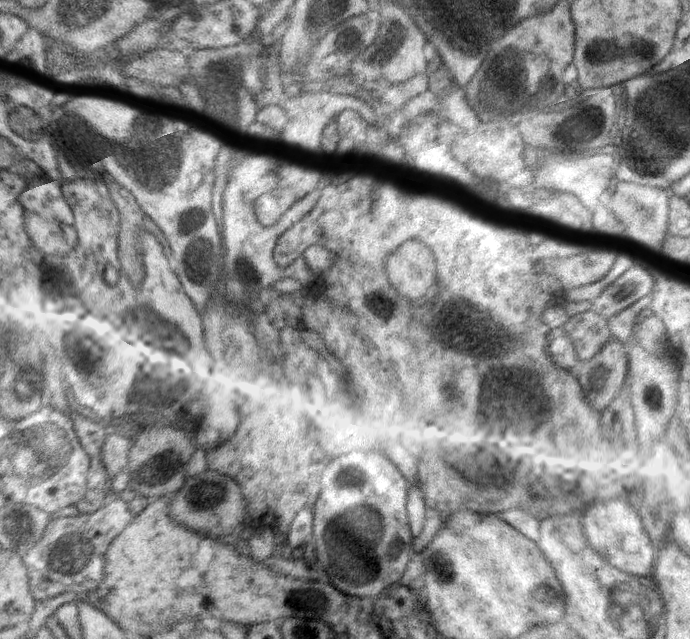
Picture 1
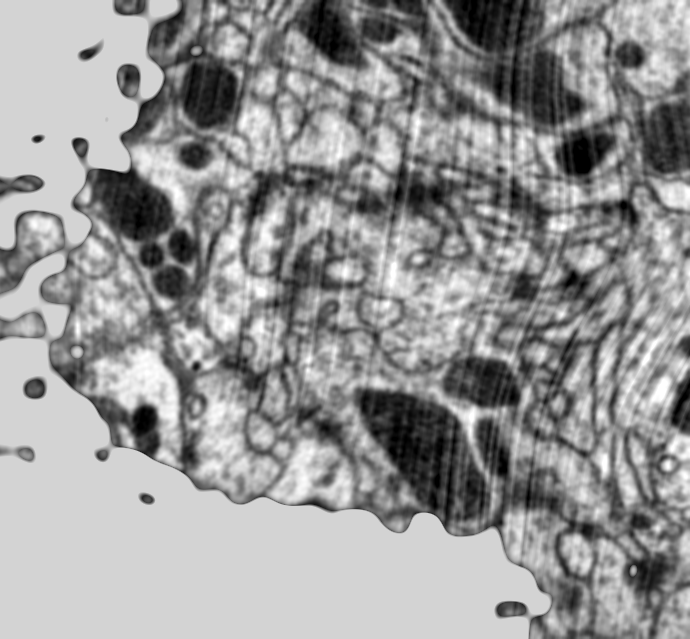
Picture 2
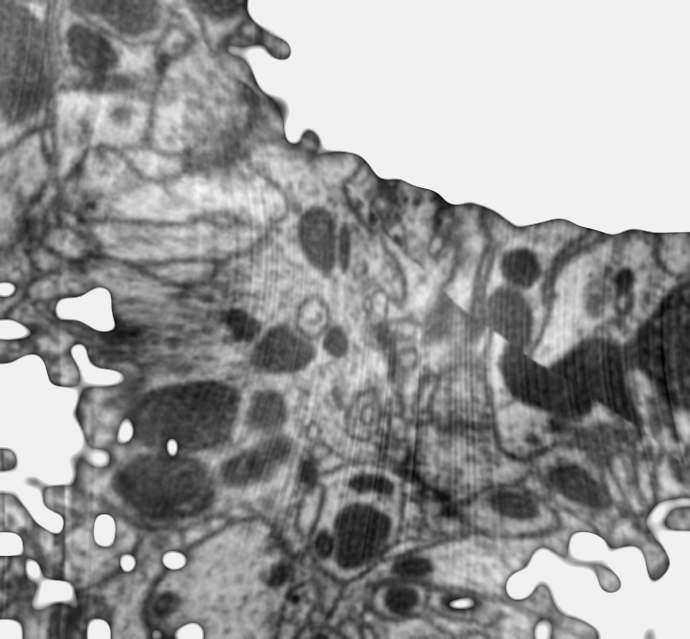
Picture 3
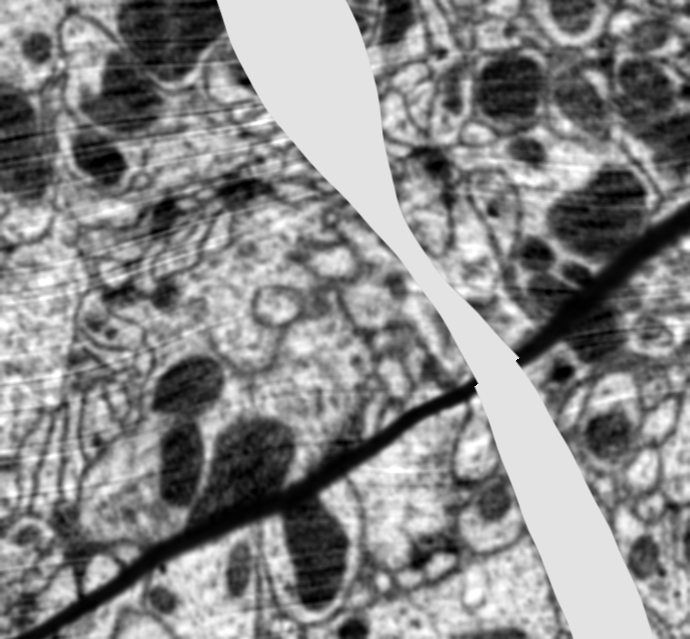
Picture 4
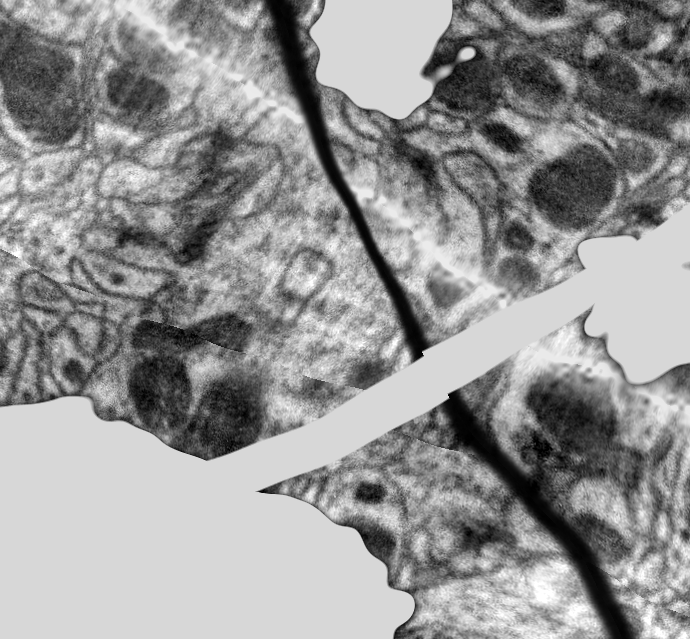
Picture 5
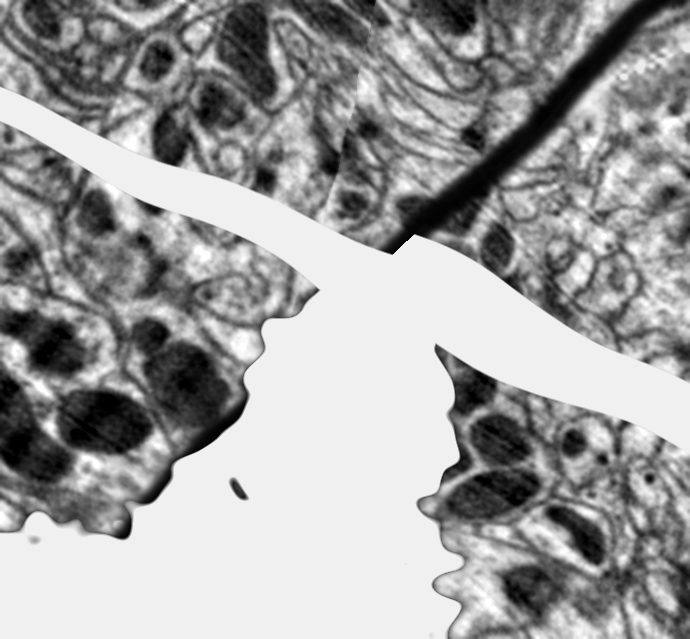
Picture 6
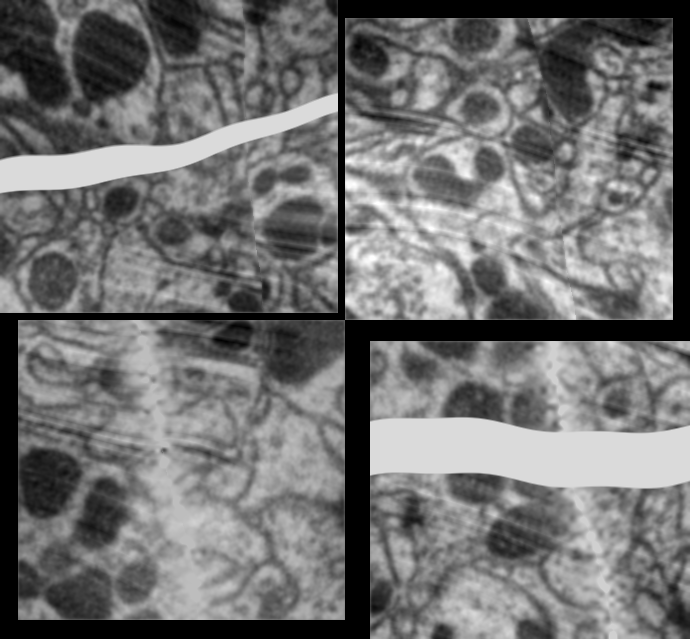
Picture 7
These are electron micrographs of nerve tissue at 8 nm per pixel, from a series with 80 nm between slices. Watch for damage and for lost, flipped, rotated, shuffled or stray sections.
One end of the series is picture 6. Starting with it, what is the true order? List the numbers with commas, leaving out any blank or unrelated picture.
6, 7, 3, 1, 5, 4, 2

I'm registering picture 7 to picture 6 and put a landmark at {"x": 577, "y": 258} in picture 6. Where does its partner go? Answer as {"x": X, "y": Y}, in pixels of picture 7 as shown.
{"x": 223, "y": 569}

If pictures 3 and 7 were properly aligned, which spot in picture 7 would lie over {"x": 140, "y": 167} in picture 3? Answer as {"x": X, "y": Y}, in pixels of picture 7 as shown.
{"x": 184, "y": 408}

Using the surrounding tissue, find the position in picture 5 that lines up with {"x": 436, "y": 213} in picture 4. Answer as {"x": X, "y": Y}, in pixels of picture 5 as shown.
{"x": 425, "y": 204}

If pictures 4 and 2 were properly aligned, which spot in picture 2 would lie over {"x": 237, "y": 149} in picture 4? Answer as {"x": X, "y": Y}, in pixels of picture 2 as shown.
{"x": 415, "y": 121}

